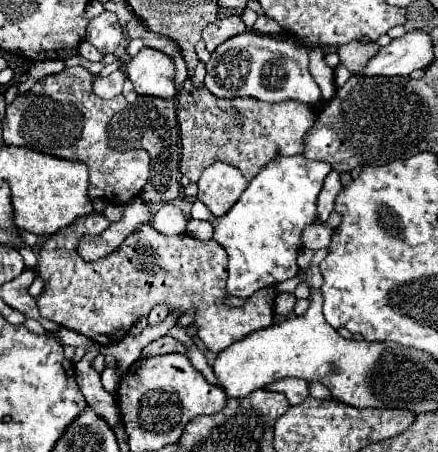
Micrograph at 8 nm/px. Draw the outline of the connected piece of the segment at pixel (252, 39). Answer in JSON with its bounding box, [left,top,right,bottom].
[205,31,321,105]

